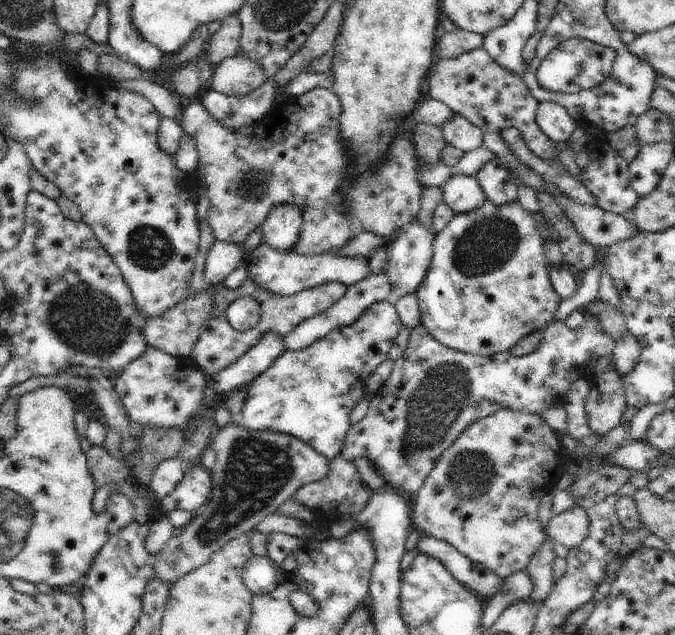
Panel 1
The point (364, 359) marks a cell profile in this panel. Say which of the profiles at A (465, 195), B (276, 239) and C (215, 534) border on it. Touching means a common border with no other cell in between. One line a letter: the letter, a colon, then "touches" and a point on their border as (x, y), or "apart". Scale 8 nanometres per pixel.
A: apart
B: apart
C: touches (283, 433)

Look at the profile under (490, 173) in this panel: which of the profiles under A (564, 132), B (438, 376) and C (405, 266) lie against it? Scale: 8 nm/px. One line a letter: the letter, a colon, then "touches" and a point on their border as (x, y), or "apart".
A: apart
B: apart
C: apart

